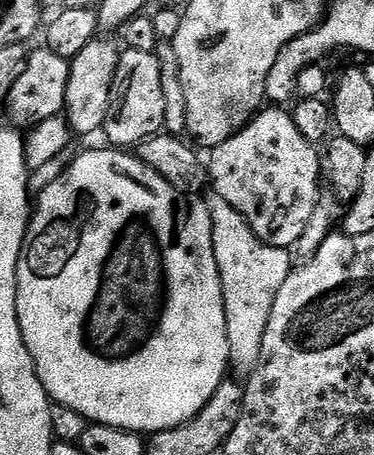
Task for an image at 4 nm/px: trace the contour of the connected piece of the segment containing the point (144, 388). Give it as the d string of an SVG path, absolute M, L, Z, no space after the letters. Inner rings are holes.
M123 149L106 150L87 151L84 155L77 156L72 163L68 162L64 166L63 175L57 177L57 181L53 181L53 185L49 185L44 191L38 192L37 199L39 199L39 204L36 207L34 204L33 214L30 216L27 228L27 241L17 269L17 317L21 325L21 337L29 349L29 357L33 357L33 365L37 369L37 377L52 403L69 405L69 409L75 410L76 413L81 413L81 417L85 417L88 424L100 423L101 425L109 425L126 431L154 433L165 429L173 429L177 425L197 417L197 413L201 413L201 409L205 409L205 405L209 405L213 393L217 393L217 389L229 375L229 364L231 362L229 357L229 333L225 333L225 301L223 300L223 290L221 289L221 273L217 269L217 257L213 253L213 221L209 217L209 209L206 202L192 201L183 192L173 189L173 185L169 185L169 181L165 181L165 177L161 177L161 173L153 173L153 169L149 169L149 165L141 162L138 154L128 153Z

